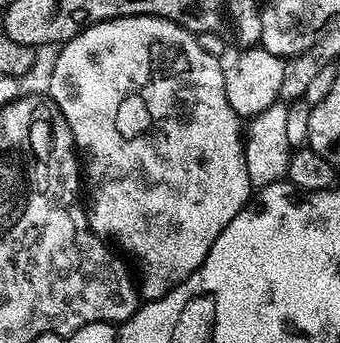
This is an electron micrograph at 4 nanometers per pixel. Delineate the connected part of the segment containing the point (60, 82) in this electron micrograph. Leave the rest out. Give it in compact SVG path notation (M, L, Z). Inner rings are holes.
M162 17L99 21L56 50L57 58L49 73L48 96L63 119L67 119L74 146L83 154L87 193L89 189L93 200L89 225L98 237L118 241L141 260L139 293L145 301L158 301L196 273L223 227L251 201L245 157L237 157L237 145L229 145L229 137L243 137L239 118L225 113L225 121L213 117L213 125L193 125L181 113L169 113L173 109L173 73L169 73L169 61L165 61L165 73L157 69L157 61L161 61L165 45L185 45L185 53L189 53L189 41L173 37L174 25Z

